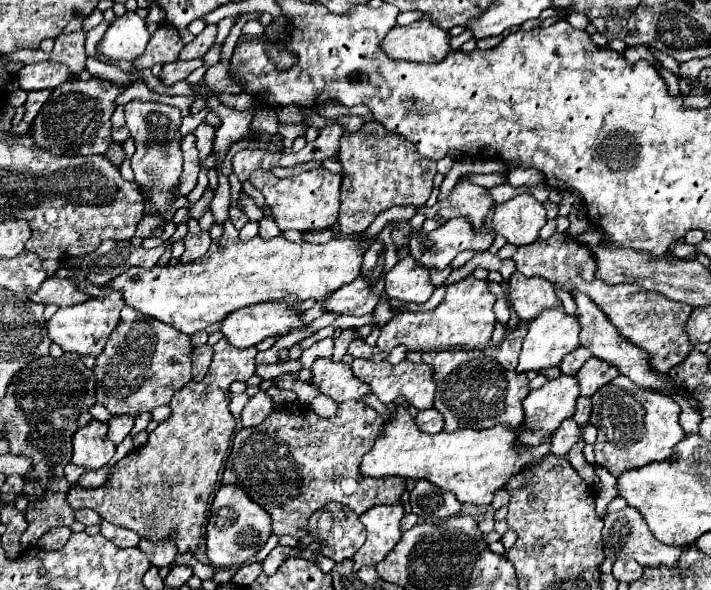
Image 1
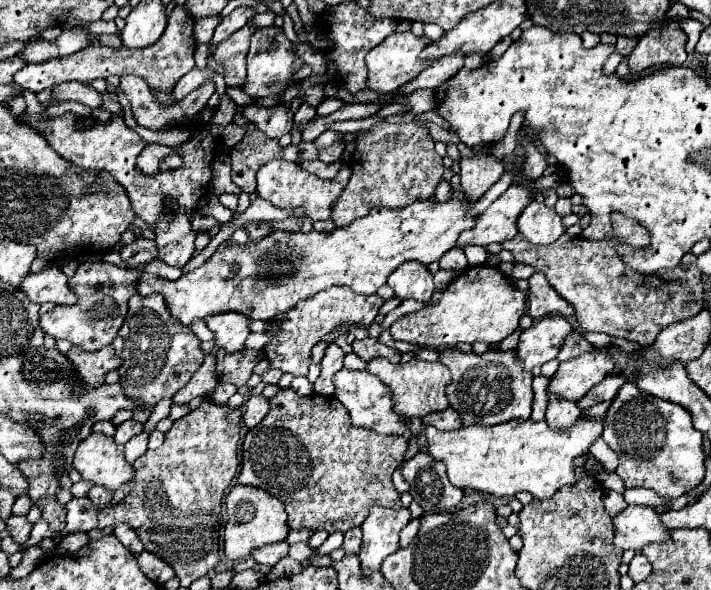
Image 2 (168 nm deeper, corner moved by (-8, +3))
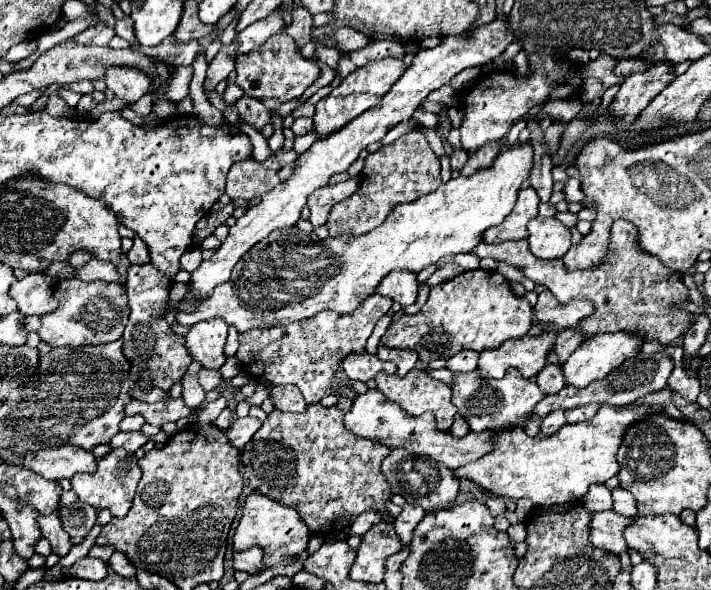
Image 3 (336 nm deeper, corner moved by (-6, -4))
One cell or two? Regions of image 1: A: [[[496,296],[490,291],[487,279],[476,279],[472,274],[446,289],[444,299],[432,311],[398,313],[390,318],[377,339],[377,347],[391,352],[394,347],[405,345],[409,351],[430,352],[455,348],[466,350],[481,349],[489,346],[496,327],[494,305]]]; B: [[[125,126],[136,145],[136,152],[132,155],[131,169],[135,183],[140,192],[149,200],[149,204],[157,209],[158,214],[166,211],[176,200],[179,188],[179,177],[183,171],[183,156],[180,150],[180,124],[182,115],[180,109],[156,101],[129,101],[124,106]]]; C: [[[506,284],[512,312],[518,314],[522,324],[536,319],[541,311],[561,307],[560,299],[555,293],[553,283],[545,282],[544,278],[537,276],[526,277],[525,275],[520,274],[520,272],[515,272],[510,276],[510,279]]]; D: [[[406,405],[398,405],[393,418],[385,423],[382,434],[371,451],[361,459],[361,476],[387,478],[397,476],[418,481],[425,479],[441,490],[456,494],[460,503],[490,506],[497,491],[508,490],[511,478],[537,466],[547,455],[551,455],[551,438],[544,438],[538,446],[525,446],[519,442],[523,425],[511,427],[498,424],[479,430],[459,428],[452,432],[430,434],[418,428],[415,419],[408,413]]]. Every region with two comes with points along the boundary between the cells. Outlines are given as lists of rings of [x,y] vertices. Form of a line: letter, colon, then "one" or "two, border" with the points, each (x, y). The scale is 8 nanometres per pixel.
A: one
B: one
C: one
D: one

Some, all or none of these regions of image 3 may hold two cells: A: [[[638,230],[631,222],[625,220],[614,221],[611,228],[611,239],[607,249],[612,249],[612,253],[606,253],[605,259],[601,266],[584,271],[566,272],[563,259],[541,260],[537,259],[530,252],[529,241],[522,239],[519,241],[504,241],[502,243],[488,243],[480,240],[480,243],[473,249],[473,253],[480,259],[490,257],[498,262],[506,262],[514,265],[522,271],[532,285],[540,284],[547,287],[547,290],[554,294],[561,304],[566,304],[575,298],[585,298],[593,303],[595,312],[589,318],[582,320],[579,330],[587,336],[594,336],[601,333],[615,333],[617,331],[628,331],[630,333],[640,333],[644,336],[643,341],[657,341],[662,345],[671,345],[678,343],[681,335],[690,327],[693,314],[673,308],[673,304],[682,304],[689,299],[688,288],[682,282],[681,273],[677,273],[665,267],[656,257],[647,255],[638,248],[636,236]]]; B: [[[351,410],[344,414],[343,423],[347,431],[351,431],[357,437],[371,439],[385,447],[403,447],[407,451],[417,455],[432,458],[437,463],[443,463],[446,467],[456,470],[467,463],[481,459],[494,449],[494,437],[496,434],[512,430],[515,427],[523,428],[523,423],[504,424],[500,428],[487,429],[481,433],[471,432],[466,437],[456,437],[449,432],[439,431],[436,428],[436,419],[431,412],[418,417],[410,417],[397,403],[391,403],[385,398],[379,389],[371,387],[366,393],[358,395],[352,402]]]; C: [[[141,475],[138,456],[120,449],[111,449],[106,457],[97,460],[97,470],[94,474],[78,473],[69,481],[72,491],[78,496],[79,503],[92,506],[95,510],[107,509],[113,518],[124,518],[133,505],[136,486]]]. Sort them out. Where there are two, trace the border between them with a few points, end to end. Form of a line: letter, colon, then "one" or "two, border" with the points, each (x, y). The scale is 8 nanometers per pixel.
A: one
B: one
C: one

